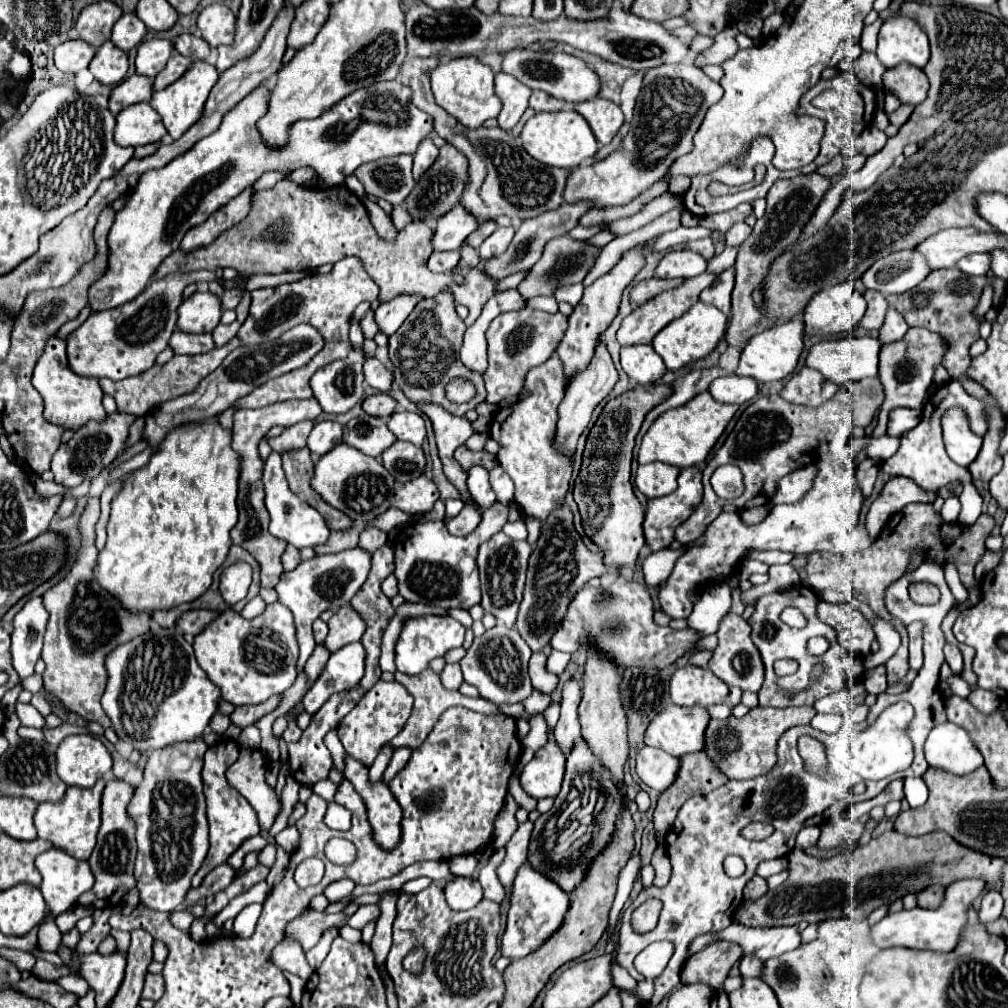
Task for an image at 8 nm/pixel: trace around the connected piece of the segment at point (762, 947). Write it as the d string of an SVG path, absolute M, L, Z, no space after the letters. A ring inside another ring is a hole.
M732 923L718 935L698 937L696 943L692 943L690 947L690 955L706 947L706 943L718 941L720 937L738 943L744 949L744 955L754 955L762 961L768 961L770 957L780 957L782 953L788 953L790 949L802 945L798 927L746 927L740 923Z

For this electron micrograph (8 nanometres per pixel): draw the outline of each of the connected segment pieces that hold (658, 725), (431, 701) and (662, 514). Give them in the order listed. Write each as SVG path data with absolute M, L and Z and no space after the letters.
M668 705L648 725L644 743L664 749L676 757L682 757L686 753L700 753L704 749L708 723L710 713L704 707Z
M424 669L422 671L422 681L418 681L418 689L414 689L414 711L410 715L410 719L406 721L406 727L388 743L390 749L400 749L400 747L410 747L410 749L418 749L422 745L422 741L430 735L430 729L434 727L434 723L438 721L438 717L450 709L452 705L466 705L466 709L472 711L480 711L480 713L498 713L498 709L486 701L486 699L472 699L462 695L460 691L448 691L442 687L440 677L432 671L432 669Z
M688 467L682 469L678 475L678 489L670 495L664 497L656 497L656 499L648 499L646 505L646 519L644 519L644 535L646 535L646 543L652 551L664 549L674 541L674 529L688 519L688 515L696 509L696 505L702 499L702 473L696 467Z

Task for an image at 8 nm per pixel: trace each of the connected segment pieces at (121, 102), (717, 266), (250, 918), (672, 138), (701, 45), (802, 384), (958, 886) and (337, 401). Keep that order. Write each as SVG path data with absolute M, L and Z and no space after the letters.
M130 75L128 79L124 79L122 83L118 83L112 93L110 93L110 101L108 101L108 109L118 115L122 109L134 105L134 103L142 103L142 101L150 101L152 97L152 81L140 75Z
M736 245L734 249L730 249L730 247L726 247L720 255L716 255L710 263L708 263L708 269L712 271L712 273L722 273L722 271L726 271L728 267L732 267L734 265L734 261L736 261L736 255L738 255L738 249L740 249L740 245Z
M252 903L252 905L244 907L244 909L238 913L238 917L234 919L234 935L236 935L236 937L242 937L242 939L252 937L260 913L262 913L262 905L260 905L260 903Z
M664 65L646 71L642 89L636 99L630 131L622 145L606 159L580 165L568 177L564 199L568 203L590 199L598 207L626 205L642 191L652 187L658 177L664 177L670 163L692 149L692 137L702 125L710 105L722 97L720 83L712 81L700 67L694 65Z
M696 35L692 41L690 41L690 51L692 53L700 53L700 51L704 51L704 49L708 49L710 45L714 43L714 39L710 39L710 37L700 37L700 35Z
M804 367L800 373L796 373L786 387L782 389L782 397L794 405L806 405L806 407L820 407L826 403L840 387L828 379L822 377L822 373Z
M962 879L946 887L944 901L938 909L922 909L914 907L910 911L902 909L898 913L888 913L880 923L876 923L870 929L870 937L880 947L910 947L910 949L930 949L930 951L952 951L968 923L968 911L974 907L984 893L984 881L982 879Z
M350 353L346 359L338 359L318 369L310 387L314 397L328 413L346 413L364 397L364 375L362 375L364 357Z

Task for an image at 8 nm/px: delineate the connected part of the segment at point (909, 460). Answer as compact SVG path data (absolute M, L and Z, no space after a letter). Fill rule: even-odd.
M950 379L946 385L940 387L940 391L936 395L930 397L930 401L924 403L924 409L922 409L922 419L920 423L906 431L902 437L900 437L900 449L890 457L886 459L884 463L880 463L880 469L892 477L896 475L902 475L902 477L908 477L912 479L918 487L922 487L924 491L938 491L940 487L952 483L952 481L960 481L960 483L966 483L970 481L970 473L964 471L962 467L954 467L954 463L950 463L950 457L946 455L946 449L944 449L944 439L942 439L942 417L944 417L944 411L950 409L950 407L962 407L968 421L970 421L970 429L976 433L976 435L984 435L986 429L988 429L988 423L986 423L986 415L984 415L984 407L978 399L970 397L962 385L956 381L956 379ZM950 465L954 467L954 471L948 471Z

